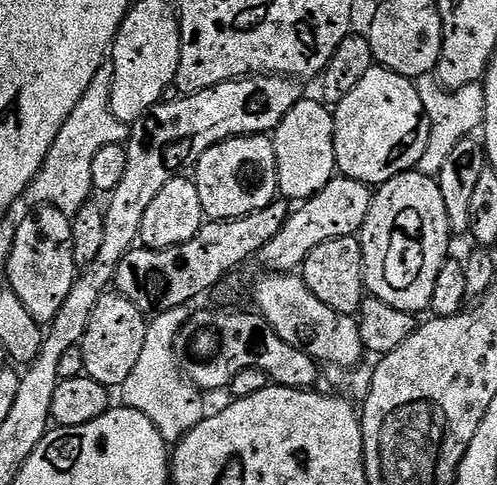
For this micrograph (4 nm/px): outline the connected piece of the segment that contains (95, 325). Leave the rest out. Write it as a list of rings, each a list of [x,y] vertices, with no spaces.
[[[117,291],[103,293],[88,319],[88,327],[80,346],[85,376],[107,387],[122,386],[124,379],[132,375],[136,359],[140,359],[147,324],[147,314],[140,312],[132,302],[121,297]]]

